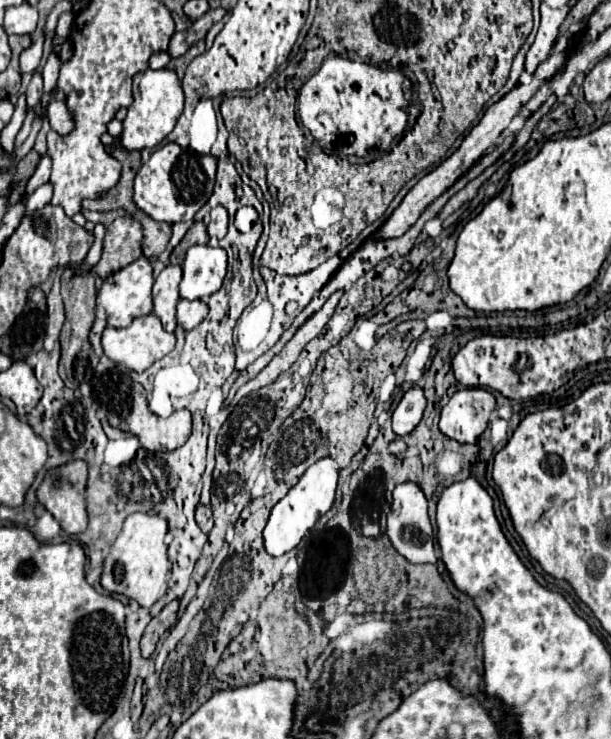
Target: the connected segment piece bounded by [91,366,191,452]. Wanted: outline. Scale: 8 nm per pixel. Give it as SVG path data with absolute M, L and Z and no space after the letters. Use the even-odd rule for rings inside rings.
M117 366L113 370L101 372L97 374L97 378L93 378L91 386L101 386L99 392L99 400L101 404L107 406L107 418L109 424L113 428L119 428L123 432L129 432L133 436L139 438L141 446L147 452L167 452L167 450L175 450L179 446L183 446L187 442L187 438L191 436L191 412L189 410L177 410L173 412L169 418L159 418L155 416L145 400L145 392L143 386L135 380L131 380L129 374L121 372Z

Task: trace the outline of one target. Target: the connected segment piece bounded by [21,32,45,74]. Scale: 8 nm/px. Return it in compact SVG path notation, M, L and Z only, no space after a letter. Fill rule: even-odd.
M41 32L41 36L31 44L31 48L27 48L23 54L21 54L21 72L23 74L31 74L37 70L39 66L39 60L43 56L43 42L45 42L45 32Z

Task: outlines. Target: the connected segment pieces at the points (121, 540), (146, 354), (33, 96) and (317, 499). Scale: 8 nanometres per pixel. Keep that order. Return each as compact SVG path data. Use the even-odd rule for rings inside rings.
M136 512L127 516L121 534L111 546L109 556L103 562L101 586L109 592L123 594L131 600L137 600L141 606L153 606L167 590L167 574L171 570L171 562L167 555L168 546L163 538L168 532L168 525L156 512Z
M147 314L147 316L135 318L133 324L127 326L127 328L111 328L111 326L107 326L103 330L103 350L105 350L105 354L113 362L123 364L123 366L127 366L127 368L131 368L135 372L147 370L153 362L161 360L173 348L175 348L175 334L165 332L155 314Z
M35 72L29 86L27 86L27 106L29 108L37 106L39 98L41 98L41 90L43 90L43 76L39 72Z
M321 458L317 460L313 466L309 466L305 470L305 474L301 476L301 480L297 482L297 486L293 486L285 498L281 498L275 508L271 510L269 522L263 530L263 538L265 538L265 548L271 556L281 556L289 550L293 550L301 538L315 526L315 522L329 512L329 508L335 502L335 488L337 488L337 468L335 468L335 460L333 458Z

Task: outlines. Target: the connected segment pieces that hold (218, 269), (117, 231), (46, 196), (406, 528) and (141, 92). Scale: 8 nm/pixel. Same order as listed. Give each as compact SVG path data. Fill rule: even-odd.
M191 246L183 262L181 298L205 300L215 294L227 274L227 252L211 246Z
M123 216L117 218L105 234L103 242L103 256L95 266L95 272L101 278L125 268L133 260L141 258L141 242L143 242L143 228L135 218Z
M47 182L47 184L39 186L39 190L35 190L31 194L31 198L27 200L27 214L35 212L35 210L41 210L49 202L51 202L51 184Z
M403 482L397 484L393 490L393 506L387 516L387 536L395 550L405 556L413 564L423 562L437 562L435 550L433 550L433 528L427 514L427 498L423 490L415 482Z
M161 68L135 74L133 78L133 104L127 110L127 116L123 120L123 134L121 144L127 150L145 150L155 148L173 128L183 112L183 88L177 78L175 70Z

